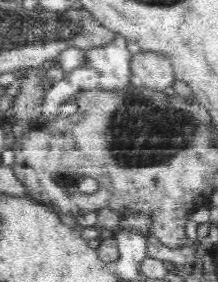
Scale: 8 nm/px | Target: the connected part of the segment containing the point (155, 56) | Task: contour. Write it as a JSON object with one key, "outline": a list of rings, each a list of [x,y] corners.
{"outline":[[[141,51],[130,60],[130,83],[153,90],[164,90],[176,81],[171,59],[162,53]]]}

